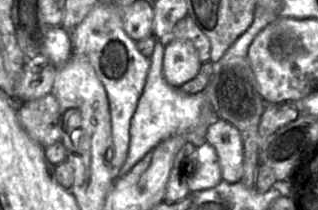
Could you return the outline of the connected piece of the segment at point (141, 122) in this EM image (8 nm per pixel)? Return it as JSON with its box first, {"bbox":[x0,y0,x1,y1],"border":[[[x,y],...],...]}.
{"bbox":[116,40,204,177],"border":[[[158,40],[150,55],[151,64],[146,83],[131,120],[127,158],[120,170],[116,171],[117,177],[128,173],[138,161],[163,140],[177,134],[187,134],[199,123],[204,95],[202,92],[186,93],[166,81],[162,72],[164,45]]]}

